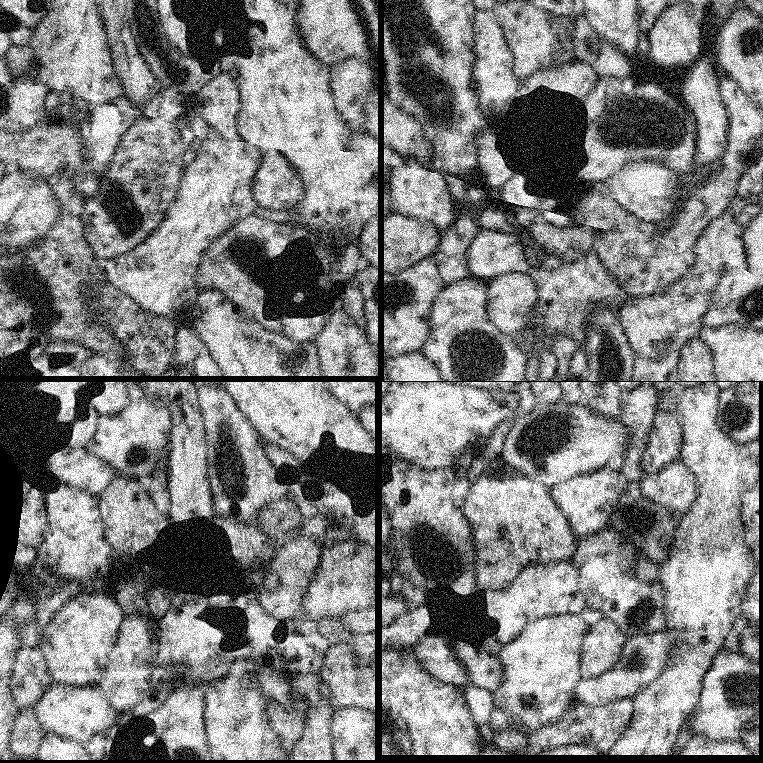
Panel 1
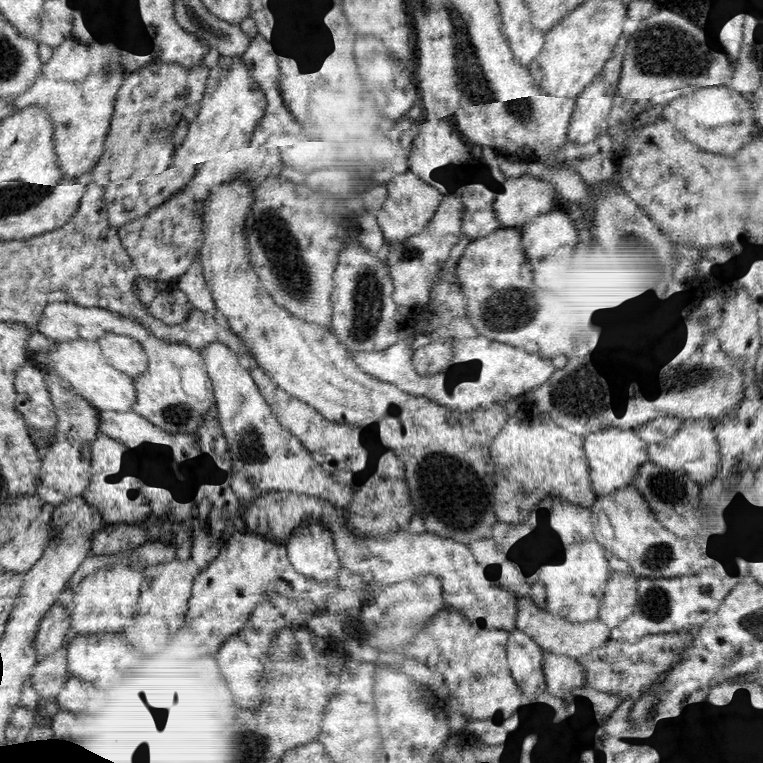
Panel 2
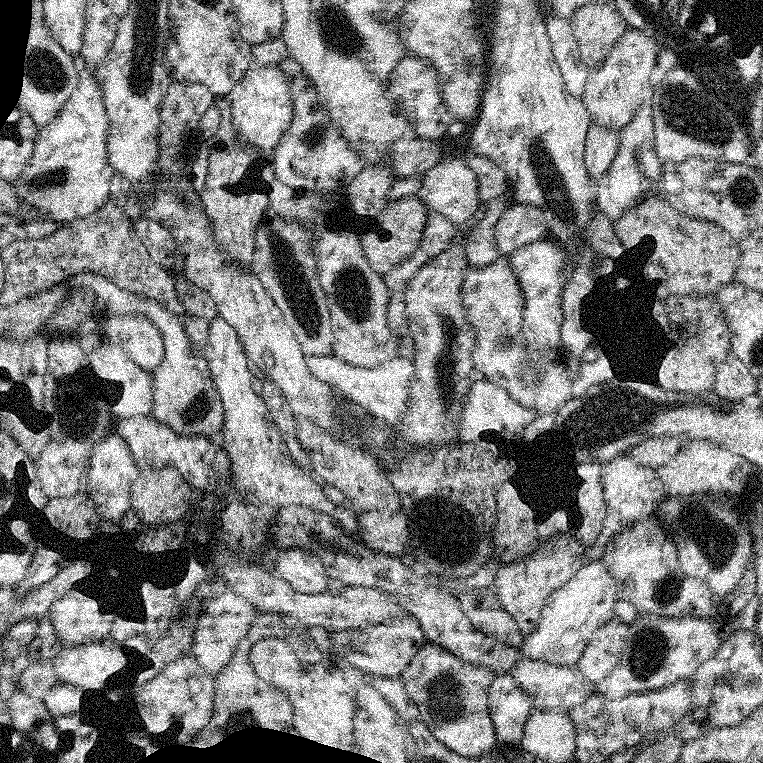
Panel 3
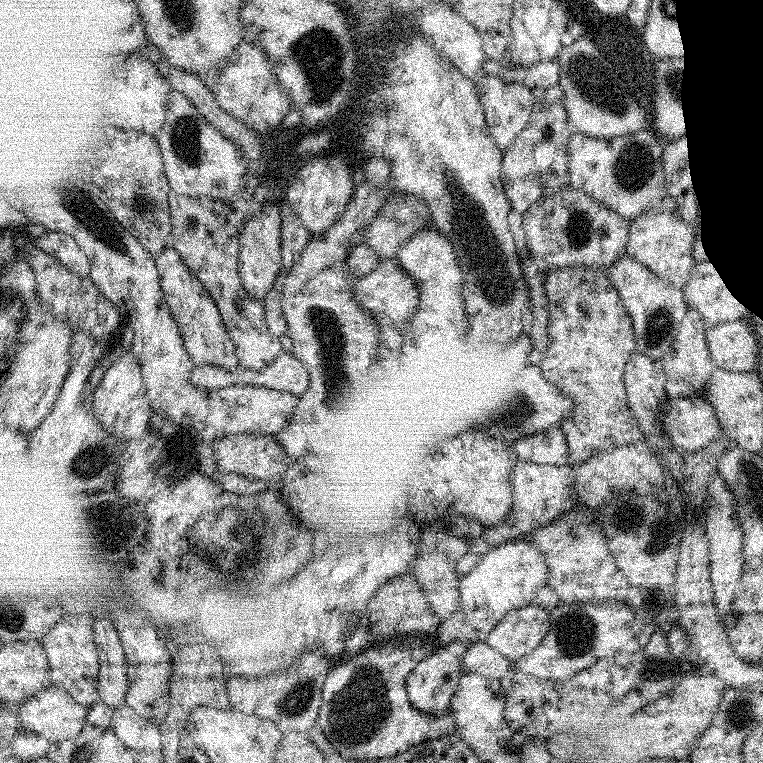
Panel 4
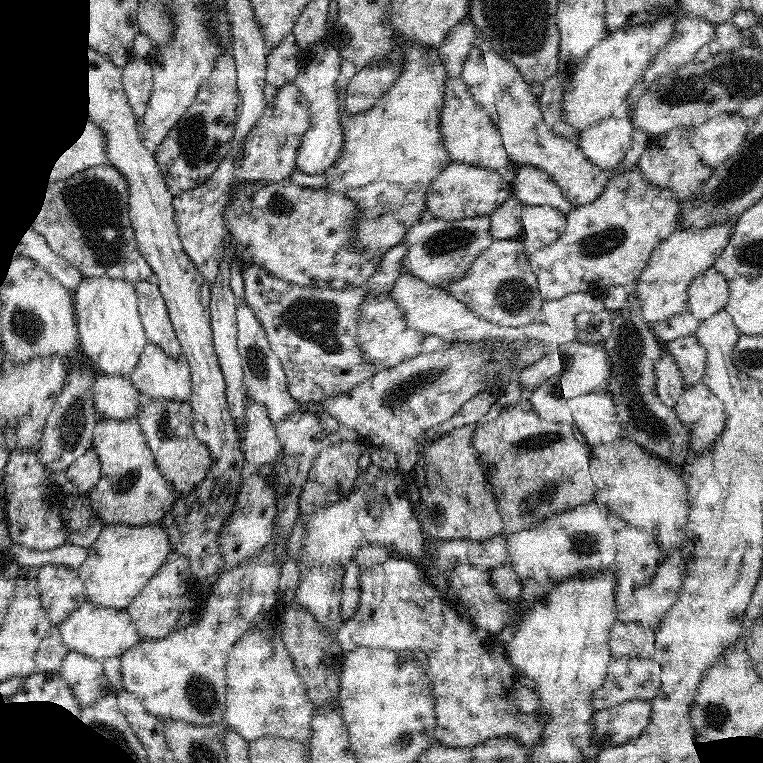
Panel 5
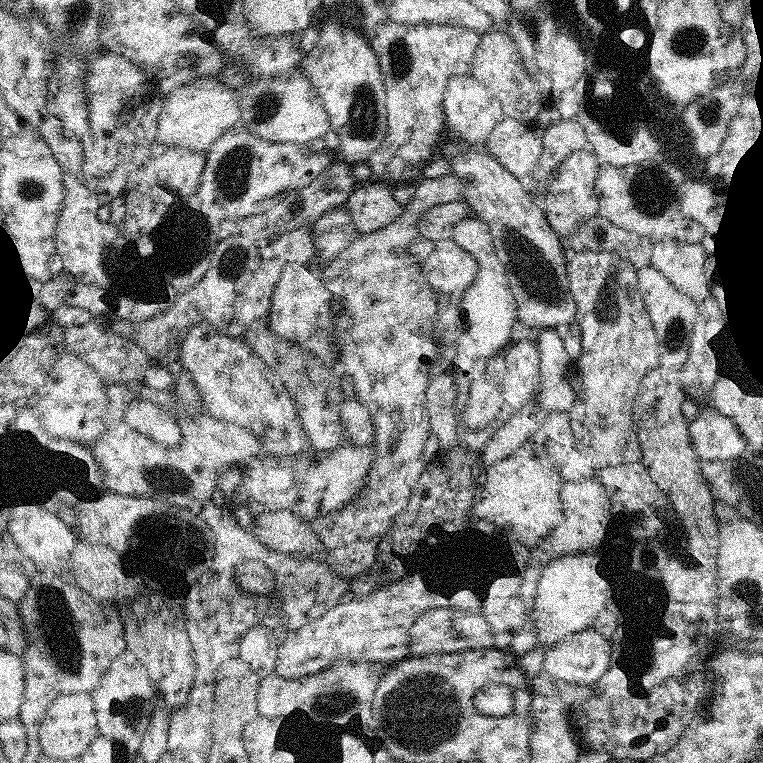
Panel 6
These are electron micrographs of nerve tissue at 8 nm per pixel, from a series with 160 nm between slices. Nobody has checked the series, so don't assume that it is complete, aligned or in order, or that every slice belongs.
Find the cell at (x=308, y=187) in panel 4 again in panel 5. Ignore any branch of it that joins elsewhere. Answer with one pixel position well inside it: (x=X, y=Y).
(x=474, y=139)

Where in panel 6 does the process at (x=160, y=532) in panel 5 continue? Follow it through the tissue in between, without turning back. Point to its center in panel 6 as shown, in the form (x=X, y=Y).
(x=71, y=724)

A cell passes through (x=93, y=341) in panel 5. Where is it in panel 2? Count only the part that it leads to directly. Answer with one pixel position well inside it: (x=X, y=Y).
(x=106, y=387)

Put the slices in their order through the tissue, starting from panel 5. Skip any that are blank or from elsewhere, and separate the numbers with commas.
5, 1, 2, 3, 4, 6

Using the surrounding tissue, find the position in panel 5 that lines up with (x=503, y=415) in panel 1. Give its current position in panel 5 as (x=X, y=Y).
(x=541, y=360)

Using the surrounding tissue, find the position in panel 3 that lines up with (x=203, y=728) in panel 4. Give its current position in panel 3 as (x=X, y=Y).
(x=273, y=670)

